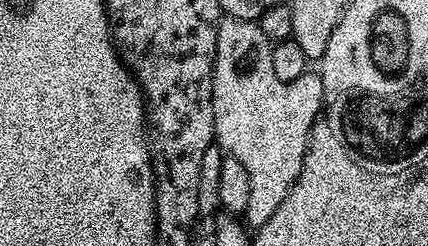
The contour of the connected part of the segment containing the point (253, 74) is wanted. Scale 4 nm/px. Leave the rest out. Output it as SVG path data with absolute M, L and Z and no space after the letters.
M226 16L218 23L218 33L216 34L216 58L214 59L214 85L212 86L212 114L214 115L214 138L219 148L227 156L234 156L236 162L244 165L244 170L248 170L248 182L252 182L252 191L248 198L248 210L244 213L244 220L251 229L257 230L262 228L268 222L268 218L272 218L276 214L276 210L280 206L280 202L284 202L284 198L290 192L290 187L296 182L296 178L302 169L302 163L306 157L306 147L310 141L310 131L312 126L323 115L322 103L327 99L324 94L324 86L322 85L321 75L315 74L313 71L306 71L300 78L296 78L292 82L280 82L280 78L276 78L276 73L272 71L272 54L270 53L272 42L260 30L257 22L252 20L237 20L231 16Z

